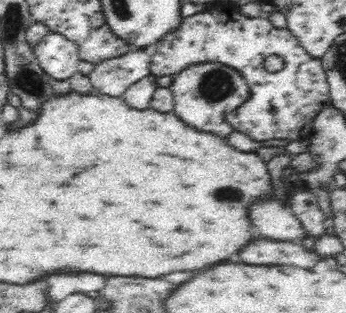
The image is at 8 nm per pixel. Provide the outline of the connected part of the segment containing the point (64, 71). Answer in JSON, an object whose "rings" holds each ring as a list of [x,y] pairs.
{"rings":[[[49,32],[35,44],[35,54],[53,79],[68,80],[78,72],[80,55],[77,44],[63,34]]]}

